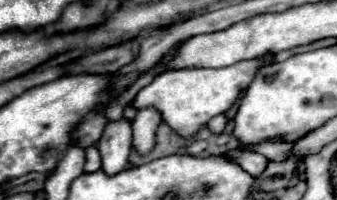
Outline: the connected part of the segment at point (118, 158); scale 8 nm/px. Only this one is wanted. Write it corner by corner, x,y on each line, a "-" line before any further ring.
126,119
108,123
100,141
96,143
102,155
102,171
106,175
116,175
128,167
128,155
132,149
132,125

